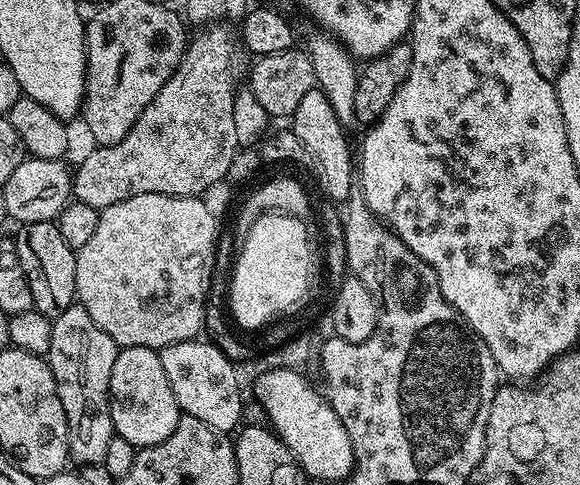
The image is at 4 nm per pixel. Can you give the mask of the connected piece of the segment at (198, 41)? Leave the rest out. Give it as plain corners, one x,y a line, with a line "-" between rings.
208,24
197,29
200,31
193,38
191,35
190,41
187,43
184,61
170,76
170,80
166,80
166,84
162,84
158,96
154,96
154,100
150,100
150,104
144,109
142,116
138,116
138,120
130,128
130,132
126,132
126,136
122,140
118,140
118,144
92,148
92,151
81,160
80,167
75,167
72,180
72,198
75,201
90,204
90,208
102,211
110,208
110,204
118,204
118,200
130,200
130,196
142,196
143,194
173,194
179,198
200,196
211,185
223,183
227,179
228,169
238,149
234,136
234,100
238,93
238,87
236,87
236,44
238,48
238,34
233,27
232,31
228,26
231,25

